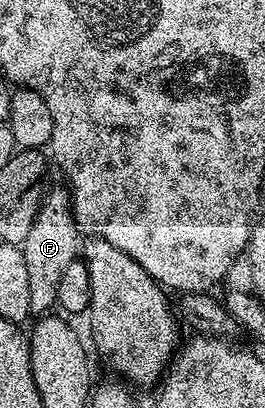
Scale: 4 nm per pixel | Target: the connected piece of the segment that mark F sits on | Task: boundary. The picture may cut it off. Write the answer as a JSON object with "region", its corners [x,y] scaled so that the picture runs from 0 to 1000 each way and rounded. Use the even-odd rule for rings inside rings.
{"region":[[[189,466],[155,490],[155,510],[132,532],[132,551],[117,551],[117,571],[102,571],[79,605],[87,630],[102,630],[102,681],[117,725],[117,775],[181,772],[215,752],[223,686],[253,650],[298,630],[298,559],[275,537],[275,500],[257,466]]]}

